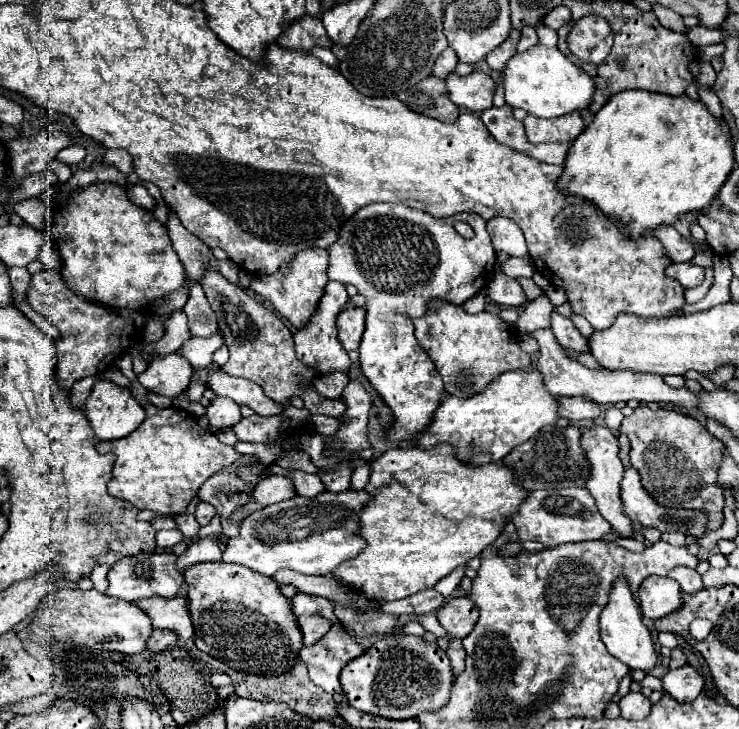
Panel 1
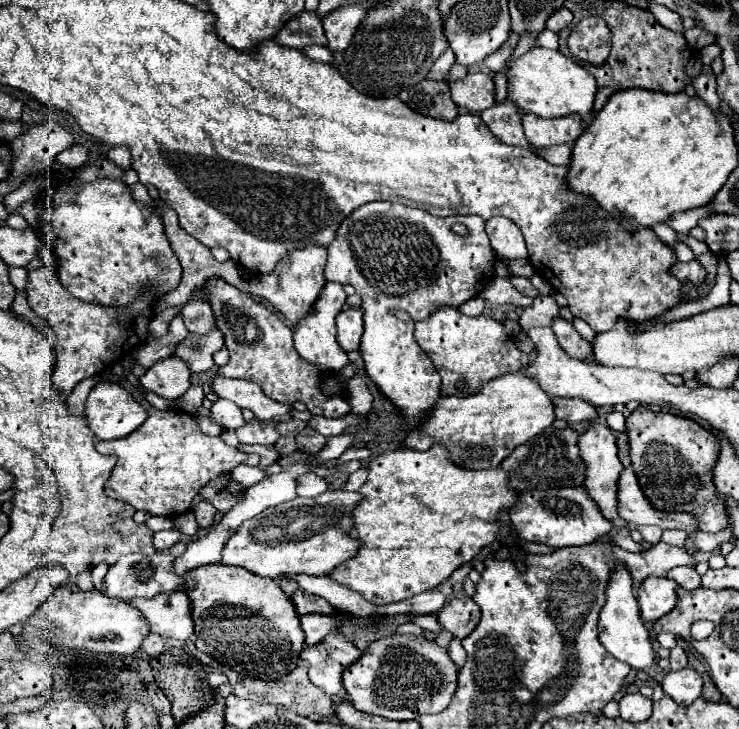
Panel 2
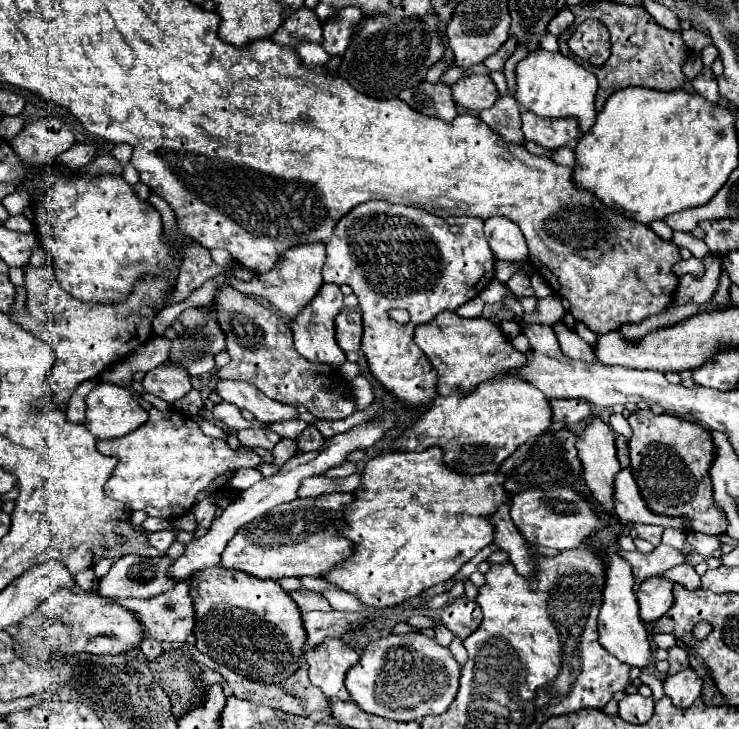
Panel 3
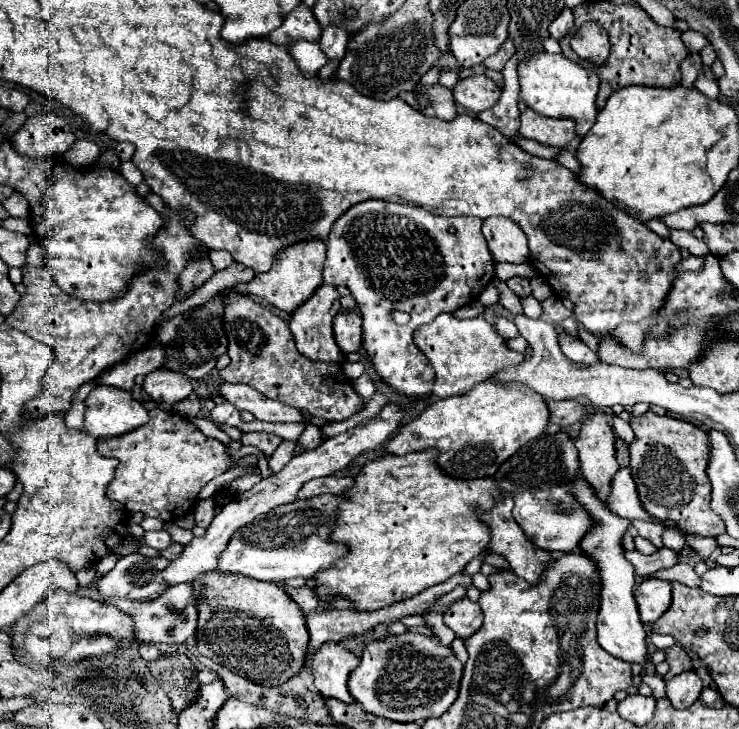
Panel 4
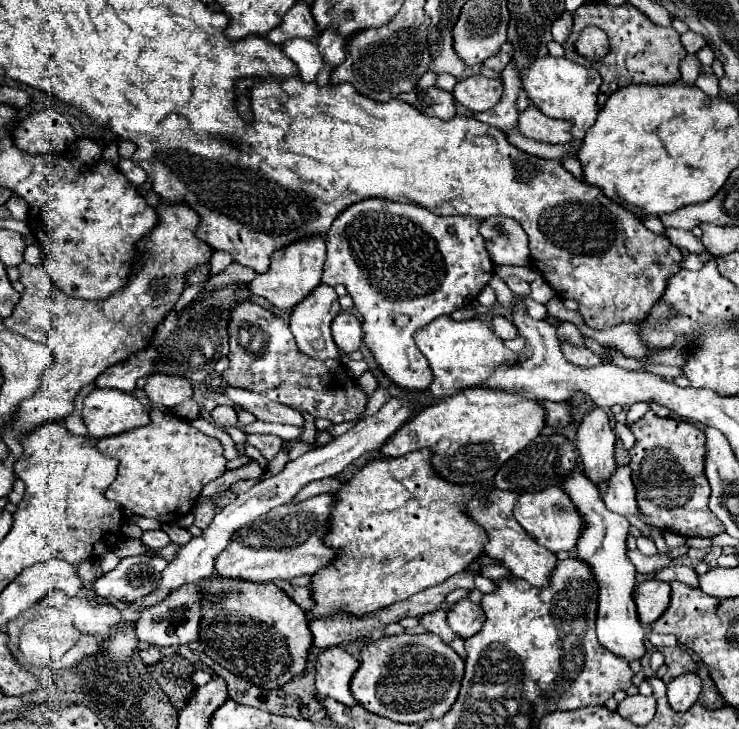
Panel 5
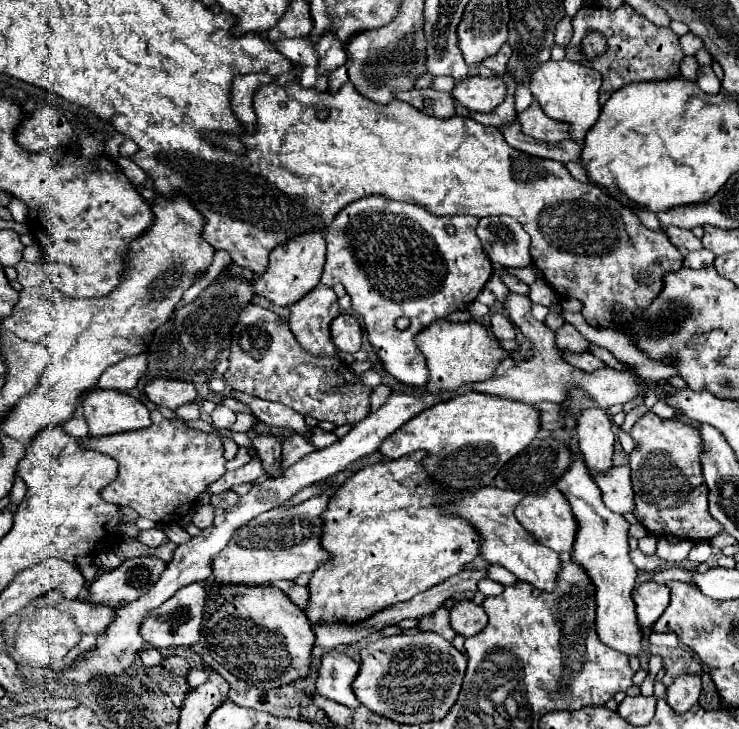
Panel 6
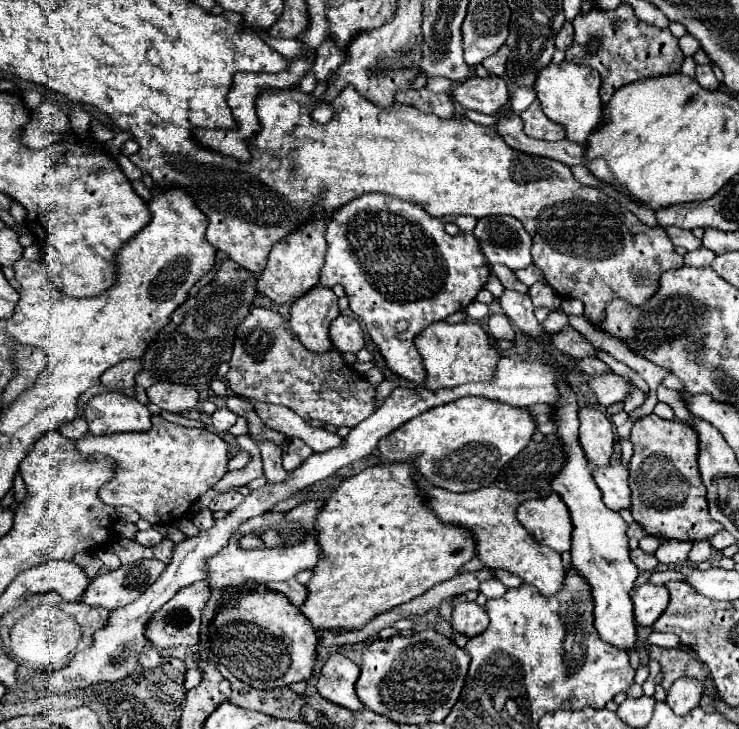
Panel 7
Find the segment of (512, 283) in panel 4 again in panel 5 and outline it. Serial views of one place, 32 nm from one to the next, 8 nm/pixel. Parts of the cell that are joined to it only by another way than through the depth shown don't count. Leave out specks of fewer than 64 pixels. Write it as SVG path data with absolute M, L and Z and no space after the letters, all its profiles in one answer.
M508 276L508 278L504 278L504 282L518 296L528 296L530 294L530 284L520 280L520 278L516 278L516 276Z

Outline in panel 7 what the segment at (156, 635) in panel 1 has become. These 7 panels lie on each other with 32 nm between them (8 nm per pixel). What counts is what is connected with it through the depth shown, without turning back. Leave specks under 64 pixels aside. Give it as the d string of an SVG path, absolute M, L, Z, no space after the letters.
M150 646L140 654L140 664L142 664L144 670L154 670L154 668L160 666L160 662L162 662L160 654L154 648L150 648Z

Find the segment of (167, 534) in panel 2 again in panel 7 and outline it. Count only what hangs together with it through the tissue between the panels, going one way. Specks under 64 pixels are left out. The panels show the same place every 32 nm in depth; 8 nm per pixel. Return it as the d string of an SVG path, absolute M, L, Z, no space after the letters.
M146 530L146 532L138 532L136 536L134 536L134 540L138 542L138 544L142 544L142 546L154 546L156 542L160 542L164 536L162 534L158 534L156 530Z

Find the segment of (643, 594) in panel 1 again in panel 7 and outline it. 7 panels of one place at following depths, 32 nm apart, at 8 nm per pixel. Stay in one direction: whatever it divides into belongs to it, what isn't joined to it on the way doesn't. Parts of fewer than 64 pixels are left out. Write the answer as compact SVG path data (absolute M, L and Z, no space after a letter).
M650 582L634 588L630 592L630 598L634 602L634 620L638 626L652 626L666 610L670 600L664 586L654 586Z

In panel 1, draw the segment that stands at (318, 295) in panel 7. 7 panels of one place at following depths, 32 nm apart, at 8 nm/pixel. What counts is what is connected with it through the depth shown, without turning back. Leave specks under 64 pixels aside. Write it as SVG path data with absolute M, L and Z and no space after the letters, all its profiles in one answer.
M328 282L326 288L324 288L324 294L320 298L320 304L314 312L314 316L304 324L304 328L298 328L296 334L294 334L294 344L296 344L296 356L308 364L310 368L316 368L318 372L346 372L350 368L350 358L346 354L346 350L342 348L342 344L338 342L336 338L336 316L340 314L340 310L346 306L348 302L348 294L346 294L346 288L344 284L340 282Z

